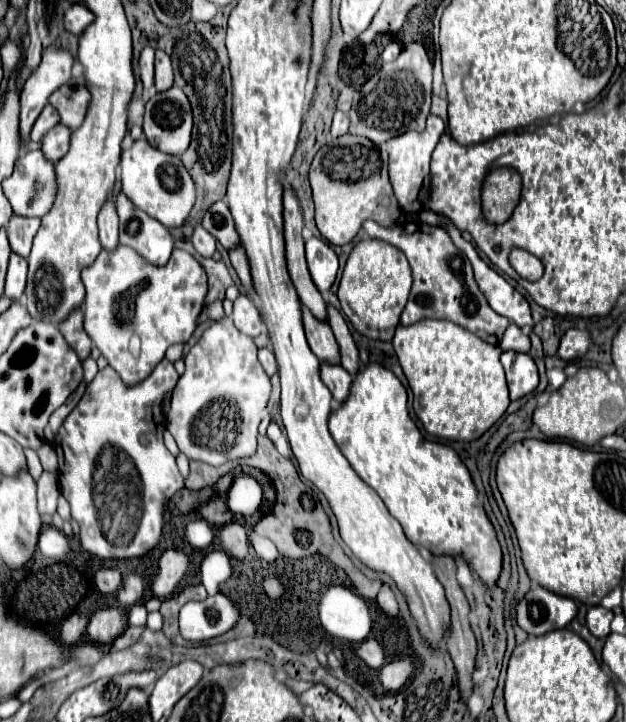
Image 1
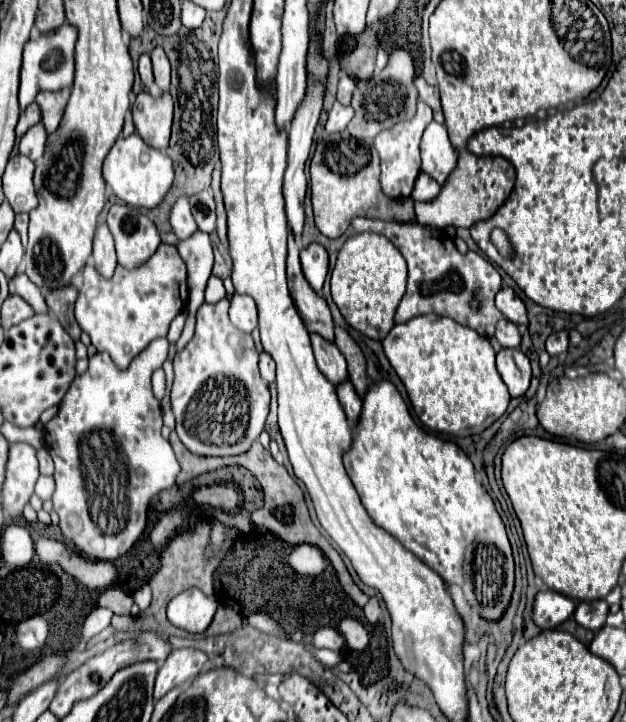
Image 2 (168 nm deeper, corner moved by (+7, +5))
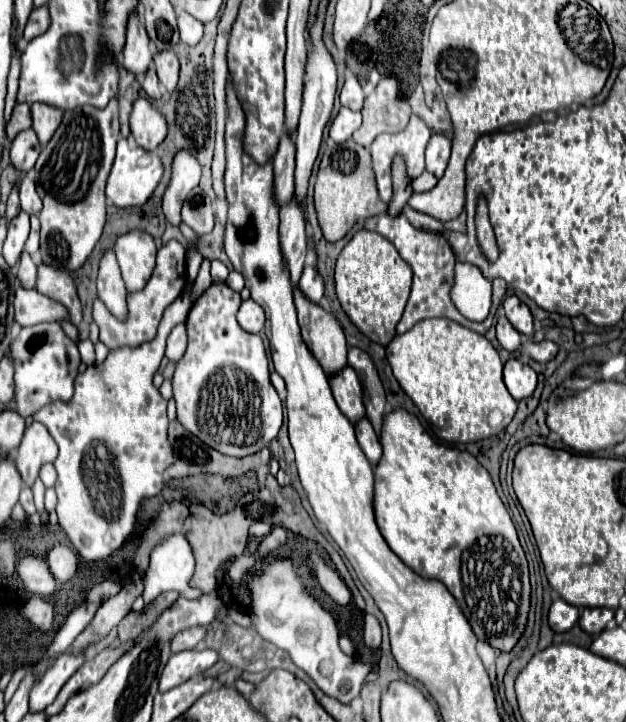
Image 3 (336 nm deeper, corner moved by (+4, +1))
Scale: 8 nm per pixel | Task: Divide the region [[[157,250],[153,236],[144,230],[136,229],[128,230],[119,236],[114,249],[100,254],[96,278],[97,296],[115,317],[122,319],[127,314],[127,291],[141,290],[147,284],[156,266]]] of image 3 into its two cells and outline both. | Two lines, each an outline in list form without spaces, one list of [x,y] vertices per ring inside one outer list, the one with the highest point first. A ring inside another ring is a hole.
[[[140,229],[128,230],[118,237],[114,252],[128,291],[141,290],[155,268],[157,247],[153,236]]]
[[[114,249],[100,254],[96,289],[98,298],[105,303],[108,311],[117,318],[124,318],[127,314],[126,294],[128,290],[124,284]]]

